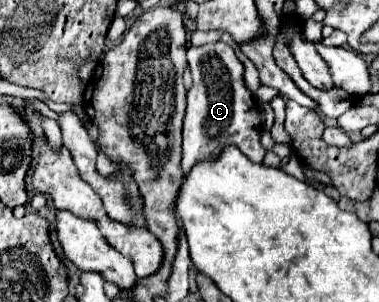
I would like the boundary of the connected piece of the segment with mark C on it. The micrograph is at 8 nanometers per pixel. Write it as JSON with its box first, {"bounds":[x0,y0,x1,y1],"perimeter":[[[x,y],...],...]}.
{"bounds":[183,41,265,171],"perimeter":[[[217,41],[201,47],[187,47],[187,61],[193,75],[193,87],[187,93],[187,111],[183,123],[183,171],[195,161],[219,153],[223,145],[237,145],[253,163],[261,163],[265,149],[259,143],[261,117],[253,93],[245,85],[245,67],[231,45]]]}

